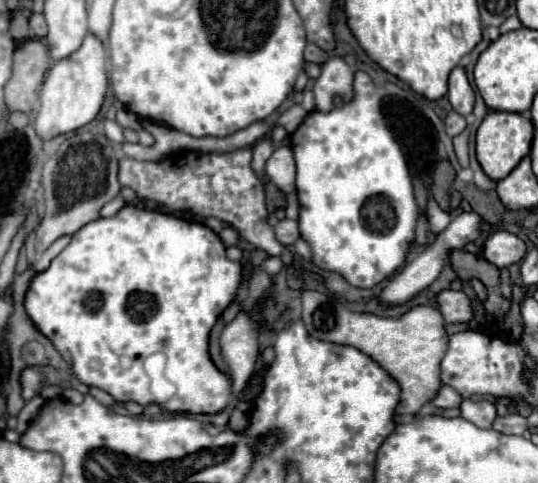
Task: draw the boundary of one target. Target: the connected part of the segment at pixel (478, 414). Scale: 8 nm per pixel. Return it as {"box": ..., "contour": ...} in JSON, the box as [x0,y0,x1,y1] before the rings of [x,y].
{"box":[460,399,497,429],"contour":[[[464,399],[460,406],[460,416],[476,424],[478,428],[489,429],[497,417],[495,406],[488,400],[484,399],[478,402],[471,399]]]}

